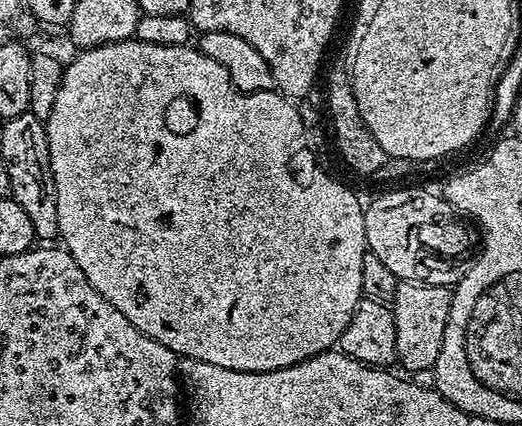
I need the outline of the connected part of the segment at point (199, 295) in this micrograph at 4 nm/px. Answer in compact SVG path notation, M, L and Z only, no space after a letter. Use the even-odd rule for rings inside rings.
M137 37L133 39L121 39L115 43L105 43L99 47L88 47L77 52L71 63L65 64L60 89L56 93L56 105L52 105L52 113L44 120L46 125L46 136L48 137L48 153L50 164L54 174L54 188L56 189L56 217L58 218L58 234L61 246L80 265L84 277L88 277L88 285L104 297L140 333L152 337L152 341L160 341L172 353L183 359L195 359L196 361L208 361L208 365L220 365L220 369L236 369L237 371L275 371L284 369L288 365L296 365L313 355L319 355L322 351L331 350L337 344L340 333L348 325L356 305L362 300L362 286L360 285L360 265L368 253L366 246L366 213L364 203L361 203L344 184L338 179L333 179L328 172L322 171L322 167L314 159L302 159L302 138L306 135L306 127L302 124L302 115L297 111L295 104L287 99L285 95L277 90L264 91L261 95L244 95L237 91L228 77L228 69L217 61L212 61L204 52L199 51L197 46L187 45L152 45L148 41L140 41Z

